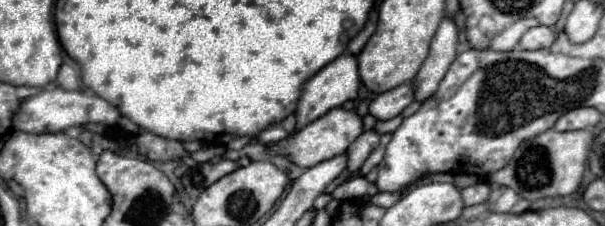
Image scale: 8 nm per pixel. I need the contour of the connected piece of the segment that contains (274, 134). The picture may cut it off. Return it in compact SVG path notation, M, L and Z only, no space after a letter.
M269 126L265 130L261 130L257 136L253 136L255 140L259 140L261 144L277 144L281 140L285 140L289 136L289 132L285 132L283 128L279 126Z

